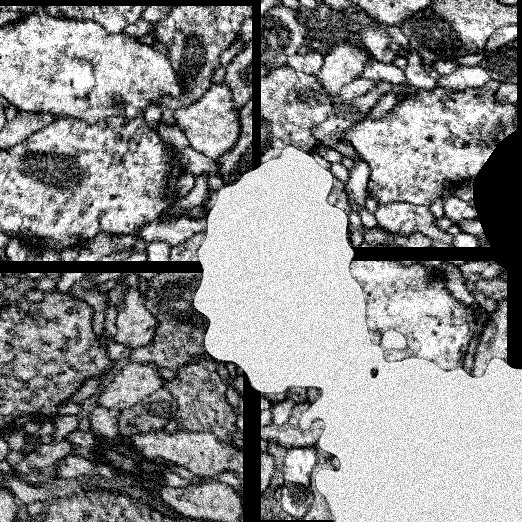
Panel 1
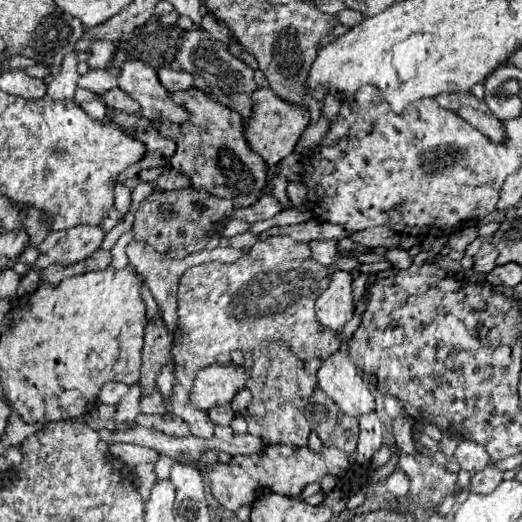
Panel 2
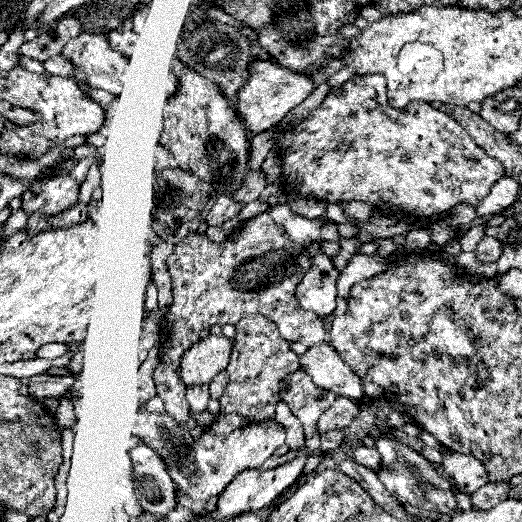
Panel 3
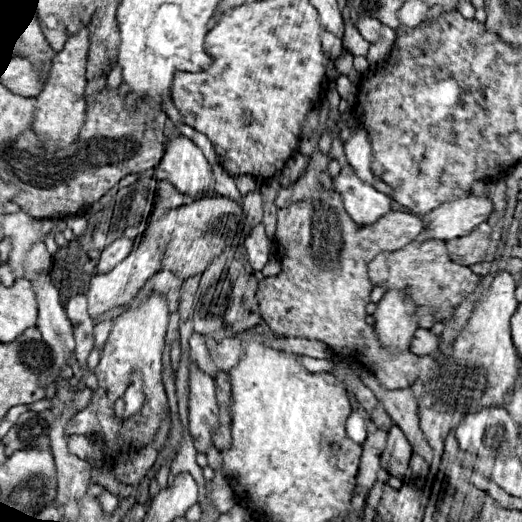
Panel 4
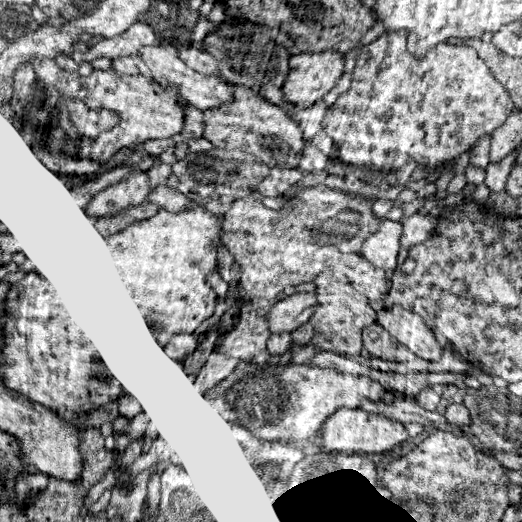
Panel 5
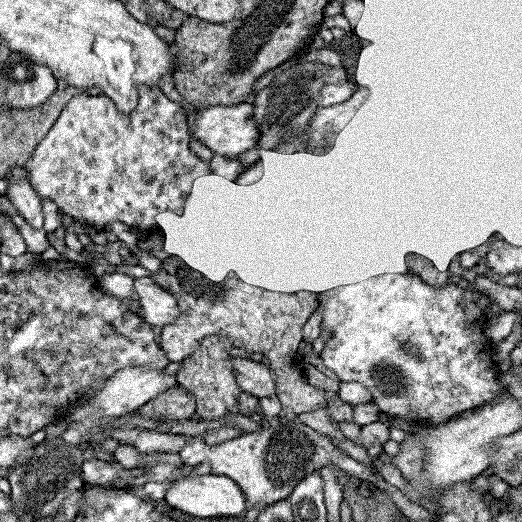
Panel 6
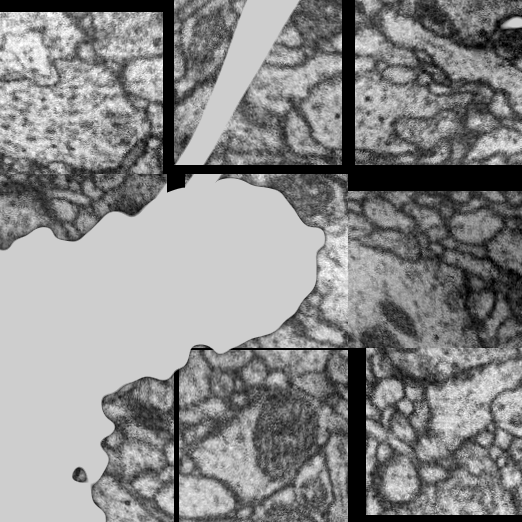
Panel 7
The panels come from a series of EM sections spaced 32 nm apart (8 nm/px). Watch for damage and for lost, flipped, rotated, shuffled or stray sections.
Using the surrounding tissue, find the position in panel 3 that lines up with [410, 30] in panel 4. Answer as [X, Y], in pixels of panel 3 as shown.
[502, 288]

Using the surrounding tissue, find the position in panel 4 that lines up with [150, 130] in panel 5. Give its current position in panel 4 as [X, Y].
[157, 333]

